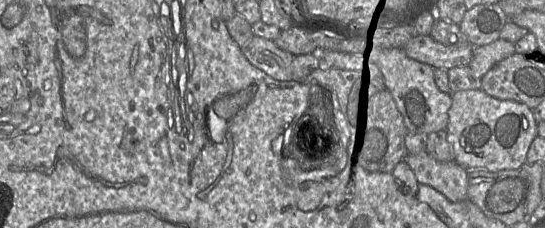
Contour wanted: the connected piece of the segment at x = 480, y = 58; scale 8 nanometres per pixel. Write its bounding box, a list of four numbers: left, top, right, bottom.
[469,39,515,79]

